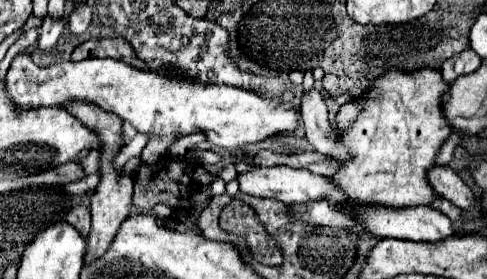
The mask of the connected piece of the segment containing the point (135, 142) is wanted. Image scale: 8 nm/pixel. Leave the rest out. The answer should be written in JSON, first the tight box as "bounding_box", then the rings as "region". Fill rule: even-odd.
{"bounding_box":[114,133,148,169],"region":[[[138,133],[130,143],[126,143],[126,145],[122,147],[122,151],[118,151],[118,155],[114,157],[114,169],[122,169],[122,165],[126,165],[126,161],[128,161],[128,159],[138,157],[138,155],[140,155],[140,151],[144,149],[146,141],[148,141],[148,139],[146,139],[146,135]]]}

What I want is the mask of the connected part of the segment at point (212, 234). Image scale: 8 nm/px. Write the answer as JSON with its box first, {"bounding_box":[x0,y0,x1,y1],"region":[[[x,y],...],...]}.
{"bounding_box":[196,195,230,241],"region":[[[220,195],[214,197],[208,207],[204,207],[204,211],[198,215],[196,219],[196,227],[198,231],[206,237],[206,239],[216,239],[216,241],[224,241],[224,231],[218,225],[218,215],[220,211],[226,207],[226,203],[230,203],[228,195]]]}

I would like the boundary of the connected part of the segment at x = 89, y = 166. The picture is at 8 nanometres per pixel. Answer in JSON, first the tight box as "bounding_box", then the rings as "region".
{"bounding_box":[78,151,102,175],"region":[[[90,151],[90,155],[88,155],[86,159],[78,159],[78,161],[82,163],[82,167],[84,167],[86,175],[96,173],[96,171],[100,169],[100,157],[102,157],[102,153],[100,153],[100,151]]]}

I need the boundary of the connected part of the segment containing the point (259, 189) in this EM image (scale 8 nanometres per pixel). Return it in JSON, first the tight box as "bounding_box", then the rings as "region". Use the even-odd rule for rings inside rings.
{"bounding_box":[236,167,344,203],"region":[[[250,167],[244,173],[236,175],[236,181],[240,183],[240,191],[256,197],[272,197],[282,203],[308,203],[314,199],[328,197],[332,203],[344,203],[344,193],[338,191],[330,179],[322,175],[314,175],[308,169],[292,169],[292,167]]]}

